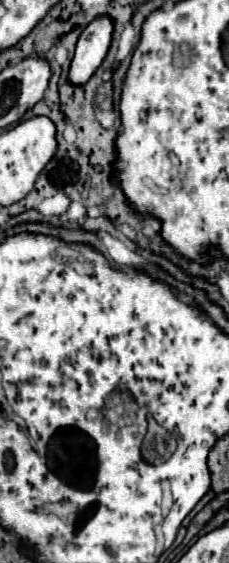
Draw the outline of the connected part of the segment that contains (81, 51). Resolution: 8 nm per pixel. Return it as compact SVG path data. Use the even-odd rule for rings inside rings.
M100 16L90 22L80 34L74 50L74 58L70 62L68 82L72 86L86 84L92 74L102 64L112 40L112 22L108 16Z

